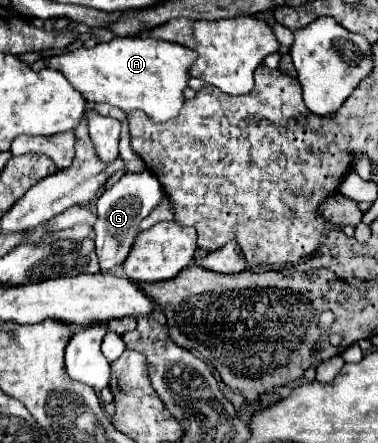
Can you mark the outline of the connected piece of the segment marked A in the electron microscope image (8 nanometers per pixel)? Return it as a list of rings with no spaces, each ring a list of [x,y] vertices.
[[[114,38],[94,48],[78,48],[62,56],[52,56],[32,64],[34,70],[54,68],[88,100],[118,106],[124,112],[140,110],[154,122],[176,118],[184,104],[184,90],[190,80],[190,66],[196,52],[180,44],[152,38]]]

